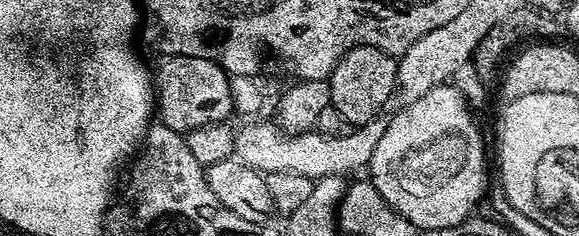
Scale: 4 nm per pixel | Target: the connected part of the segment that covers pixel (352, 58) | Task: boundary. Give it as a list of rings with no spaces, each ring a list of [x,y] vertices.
[[[363,46],[350,49],[334,66],[328,80],[331,107],[336,108],[347,118],[349,124],[368,124],[385,111],[388,100],[393,99],[396,90],[397,61],[380,52],[377,48]]]

